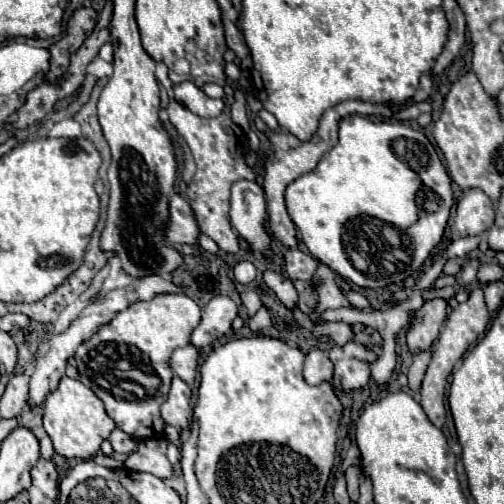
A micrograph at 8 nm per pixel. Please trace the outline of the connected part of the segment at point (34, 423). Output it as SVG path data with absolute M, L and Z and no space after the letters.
M24 409L22 415L20 415L20 423L22 427L30 429L30 431L38 431L42 427L42 409Z

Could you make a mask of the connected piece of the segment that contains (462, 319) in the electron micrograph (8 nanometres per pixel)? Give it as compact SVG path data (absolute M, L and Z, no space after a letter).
M472 289L470 293L470 299L466 303L460 303L456 309L452 309L452 313L448 315L442 331L440 331L440 337L438 341L434 343L434 349L432 349L432 361L428 365L428 371L426 371L426 377L422 381L422 389L420 389L420 405L422 409L426 411L428 419L436 425L436 427L442 427L444 421L446 421L446 407L444 407L444 393L446 393L446 379L448 375L452 373L452 367L454 363L466 353L466 349L486 331L488 327L488 321L490 321L490 313L488 309L484 307L484 295L482 295L482 289Z

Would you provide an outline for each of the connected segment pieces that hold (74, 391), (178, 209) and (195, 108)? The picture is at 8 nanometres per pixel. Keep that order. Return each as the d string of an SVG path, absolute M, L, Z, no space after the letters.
M62 377L58 389L48 395L44 403L44 429L54 443L54 451L62 457L90 459L112 433L116 423L106 415L104 403L82 383L70 377Z
M182 193L170 197L170 223L168 223L168 241L172 245L198 245L200 227L196 223L194 211L188 199Z
M192 81L178 83L172 89L174 89L174 99L200 117L218 117L224 109L222 99L210 99Z

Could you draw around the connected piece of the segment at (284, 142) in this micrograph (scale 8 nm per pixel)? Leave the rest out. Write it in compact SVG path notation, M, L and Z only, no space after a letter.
M344 101L344 103L338 103L336 107L328 109L322 119L320 119L320 127L318 127L318 133L308 141L308 143L300 143L300 139L296 139L294 135L288 135L286 131L276 131L272 133L270 141L272 141L272 147L274 147L274 153L272 157L268 157L266 161L266 177L264 177L264 191L266 191L266 203L268 203L268 223L270 223L270 229L274 233L276 239L282 241L284 247L296 247L298 245L298 237L296 237L296 227L292 223L292 219L288 217L288 211L286 211L286 205L284 205L284 191L286 191L286 185L292 183L296 177L312 171L316 167L316 163L322 159L322 155L326 151L332 149L332 139L338 137L338 121L350 113L362 113L362 115L370 115L370 113L378 113L378 115L390 115L398 109L404 109L404 107L394 107L394 105L386 105L386 103L362 103L362 101Z

